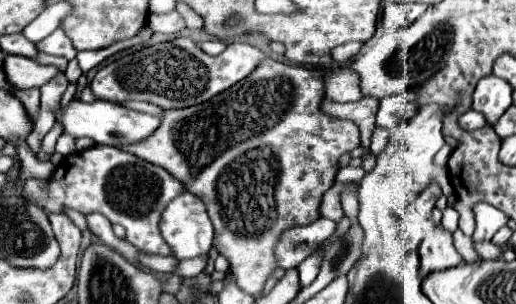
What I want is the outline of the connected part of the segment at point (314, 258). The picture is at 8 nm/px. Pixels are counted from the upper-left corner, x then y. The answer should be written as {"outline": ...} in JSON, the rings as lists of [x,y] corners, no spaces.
{"outline":[[[318,254],[308,256],[308,258],[298,266],[302,286],[308,286],[308,284],[318,276],[318,268],[320,268],[320,256],[318,256]]]}

